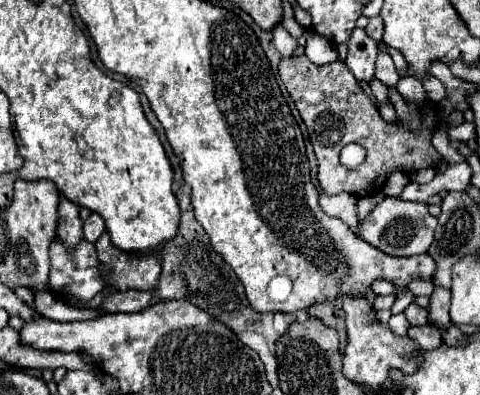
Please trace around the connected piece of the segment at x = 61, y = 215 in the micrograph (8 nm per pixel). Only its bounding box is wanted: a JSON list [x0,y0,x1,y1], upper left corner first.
[58,197,82,247]

